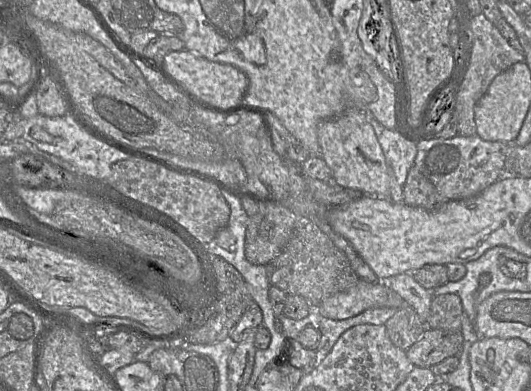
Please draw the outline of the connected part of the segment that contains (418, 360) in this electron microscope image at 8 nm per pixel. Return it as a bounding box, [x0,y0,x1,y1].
[407,329,464,367]

